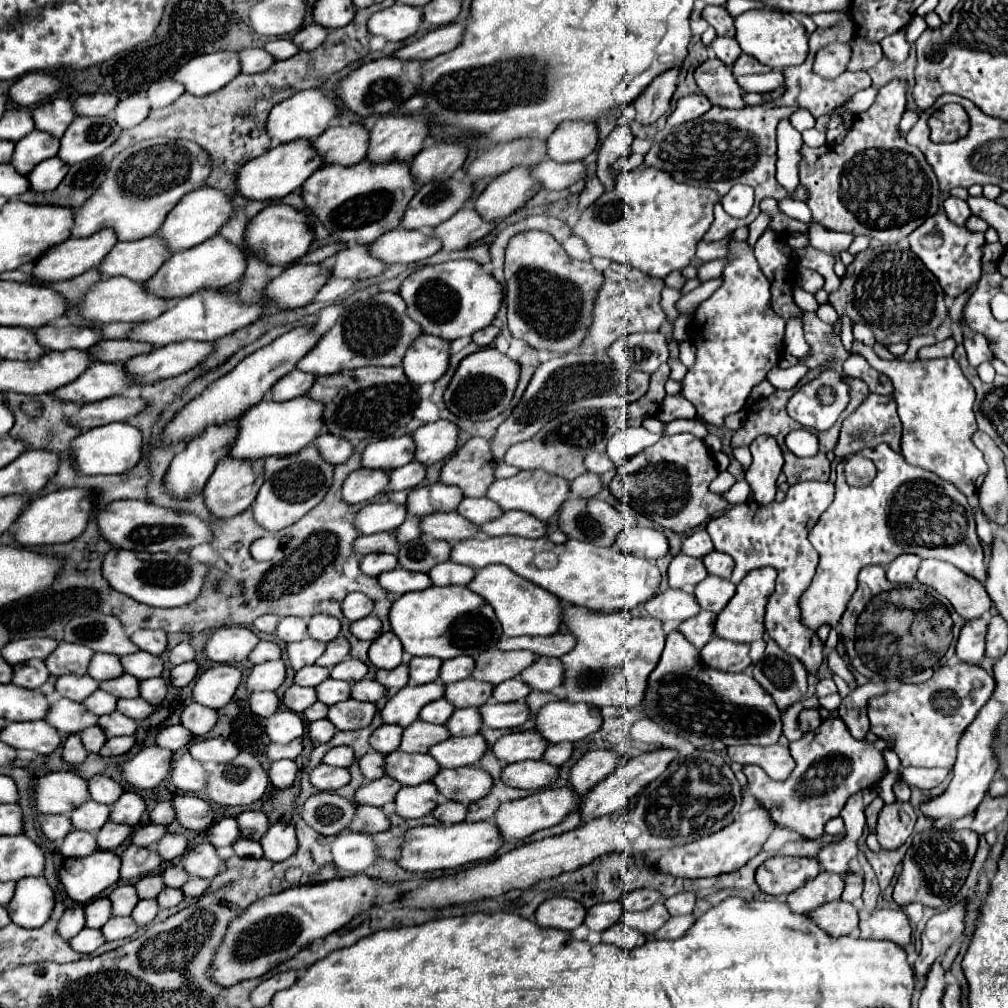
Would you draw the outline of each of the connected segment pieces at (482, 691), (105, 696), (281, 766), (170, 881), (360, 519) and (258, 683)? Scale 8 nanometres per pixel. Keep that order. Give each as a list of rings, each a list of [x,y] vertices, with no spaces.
[[[465,678],[455,684],[447,684],[445,698],[455,708],[467,708],[467,706],[483,706],[489,696],[493,694],[493,686],[475,678]]]
[[[95,690],[87,700],[83,700],[85,708],[97,716],[103,716],[103,714],[111,714],[115,712],[115,704],[117,704],[117,698],[111,696],[109,692],[103,692],[103,690]]]
[[[277,760],[269,768],[269,778],[275,788],[289,788],[295,782],[297,776],[297,764],[293,760]]]
[[[181,864],[169,866],[161,876],[163,876],[163,880],[165,880],[165,886],[171,886],[171,888],[181,888],[181,886],[189,880],[189,876],[187,876],[187,872],[181,868]]]
[[[373,502],[361,508],[355,516],[355,528],[361,534],[397,530],[407,516],[407,508],[395,502]]]
[[[263,662],[255,666],[247,678],[249,692],[263,692],[263,690],[277,690],[285,680],[285,662]]]

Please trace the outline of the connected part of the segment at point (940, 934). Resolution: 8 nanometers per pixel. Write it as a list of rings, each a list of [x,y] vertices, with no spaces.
[[[955,904],[939,914],[935,914],[923,934],[921,934],[921,942],[923,942],[923,948],[921,948],[921,954],[915,962],[915,978],[917,978],[917,984],[915,988],[923,988],[923,980],[927,978],[927,968],[931,968],[931,964],[935,960],[941,958],[941,954],[945,954],[945,950],[961,936],[963,932],[963,916],[965,916],[965,904]]]

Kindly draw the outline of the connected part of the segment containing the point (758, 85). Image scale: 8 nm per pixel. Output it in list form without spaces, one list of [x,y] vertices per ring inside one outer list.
[[[769,72],[769,74],[755,74],[755,76],[737,76],[737,84],[745,92],[769,92],[783,84],[781,72]]]

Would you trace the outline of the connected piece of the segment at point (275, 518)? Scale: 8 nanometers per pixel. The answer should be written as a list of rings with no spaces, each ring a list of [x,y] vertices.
[[[311,444],[307,448],[303,448],[301,452],[293,454],[293,456],[271,456],[265,460],[265,482],[255,498],[255,504],[253,504],[253,514],[255,514],[255,520],[261,528],[267,528],[269,532],[277,532],[277,530],[283,530],[291,524],[295,524],[297,520],[301,520],[311,508],[315,508],[323,496],[329,492],[333,484],[333,466],[327,464],[321,456],[319,456],[319,450]]]

